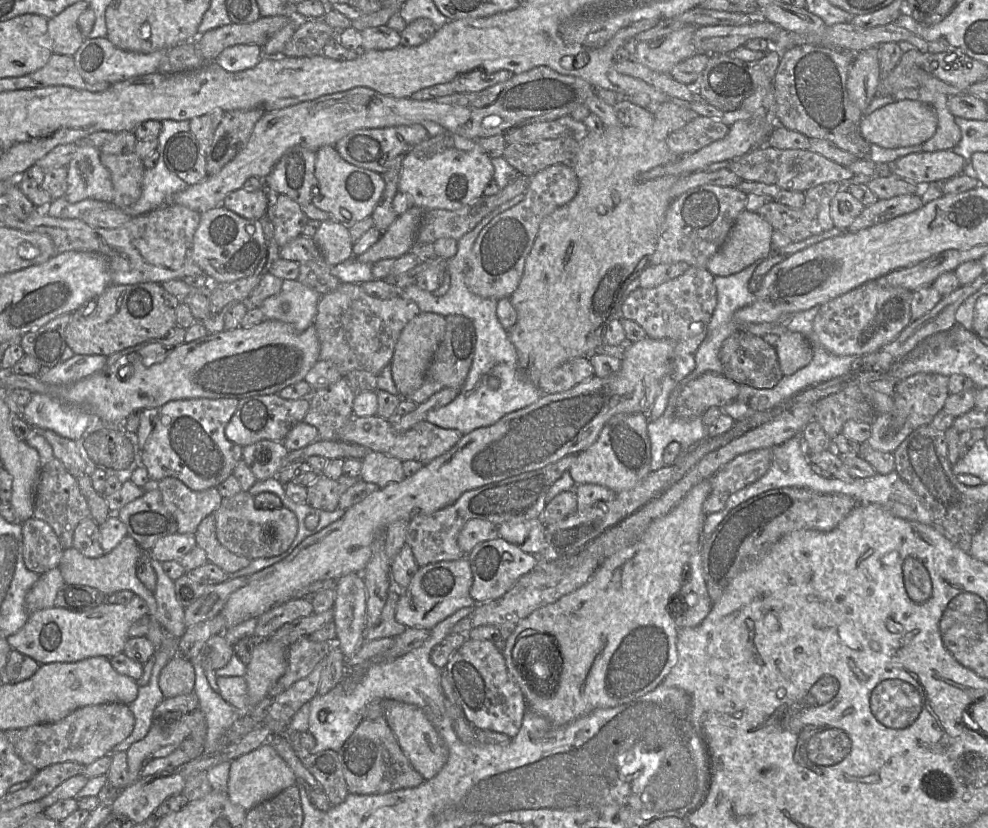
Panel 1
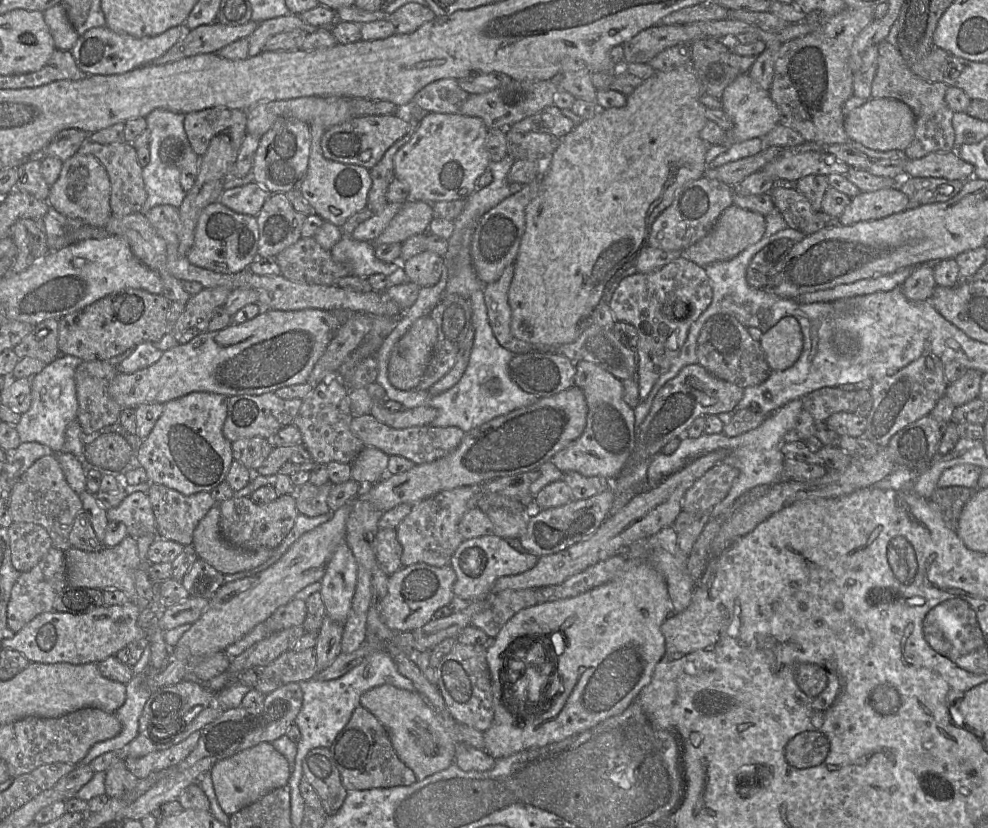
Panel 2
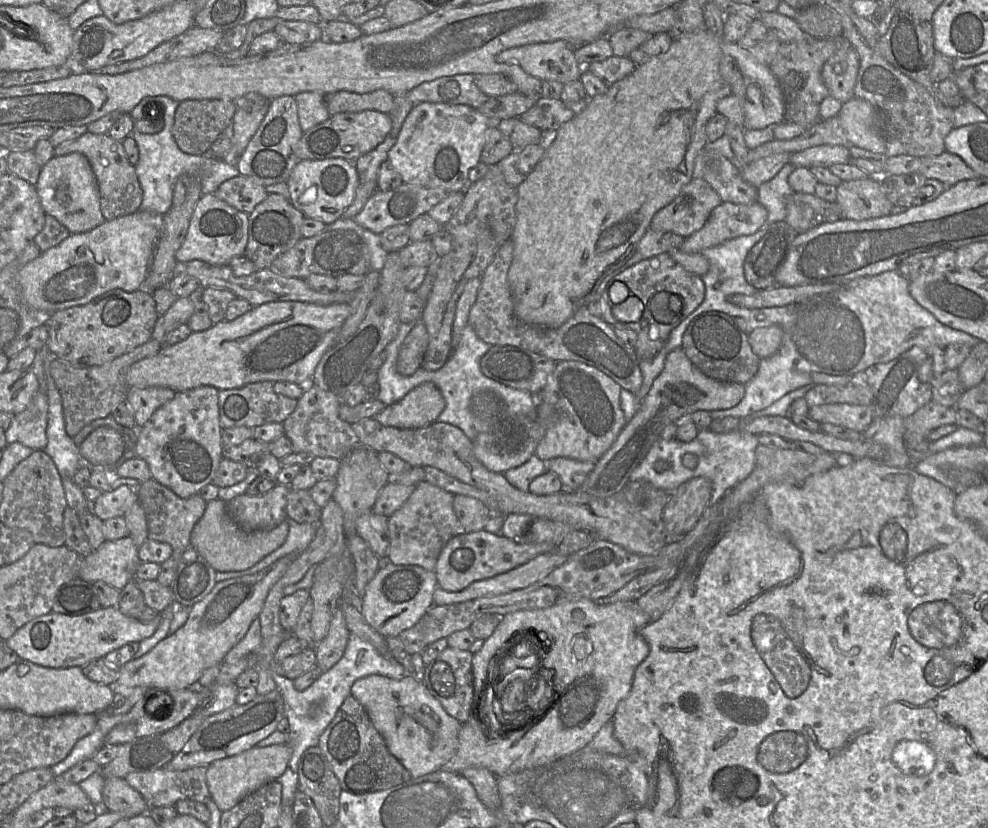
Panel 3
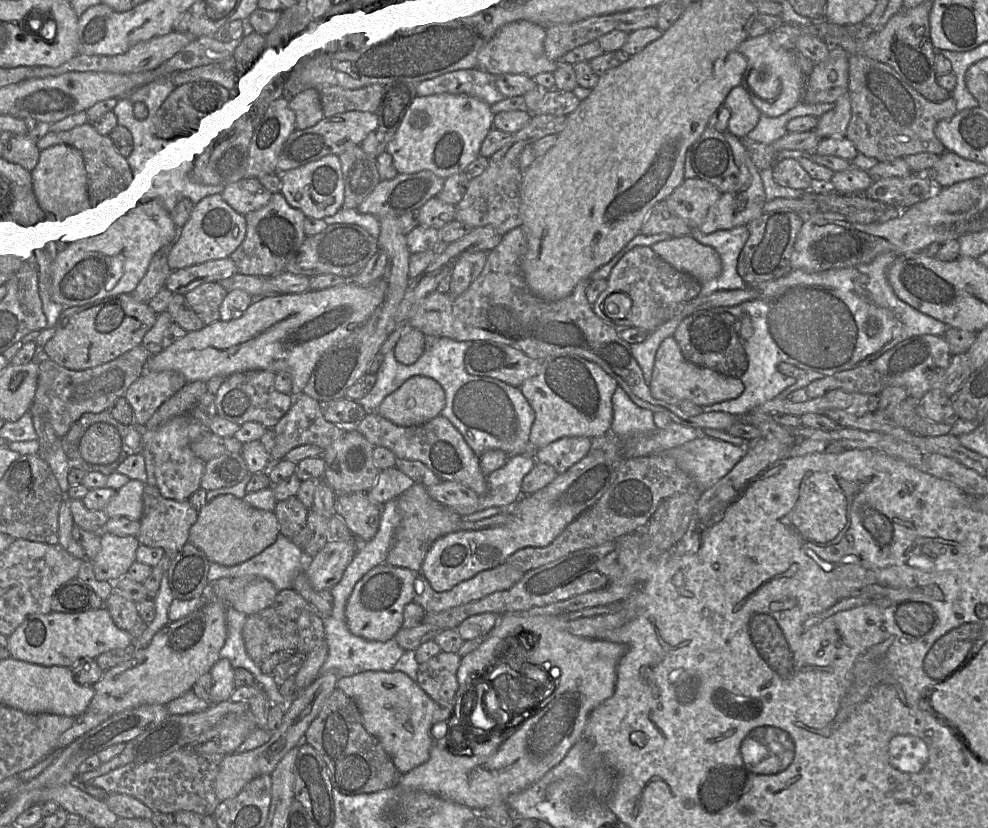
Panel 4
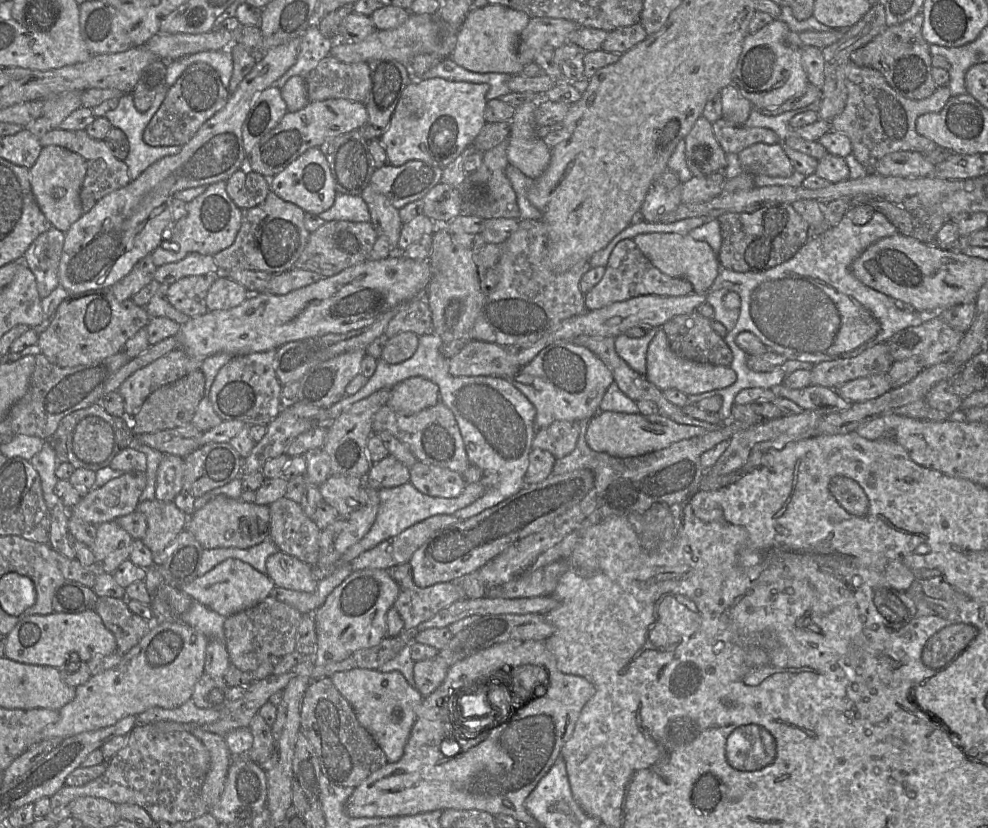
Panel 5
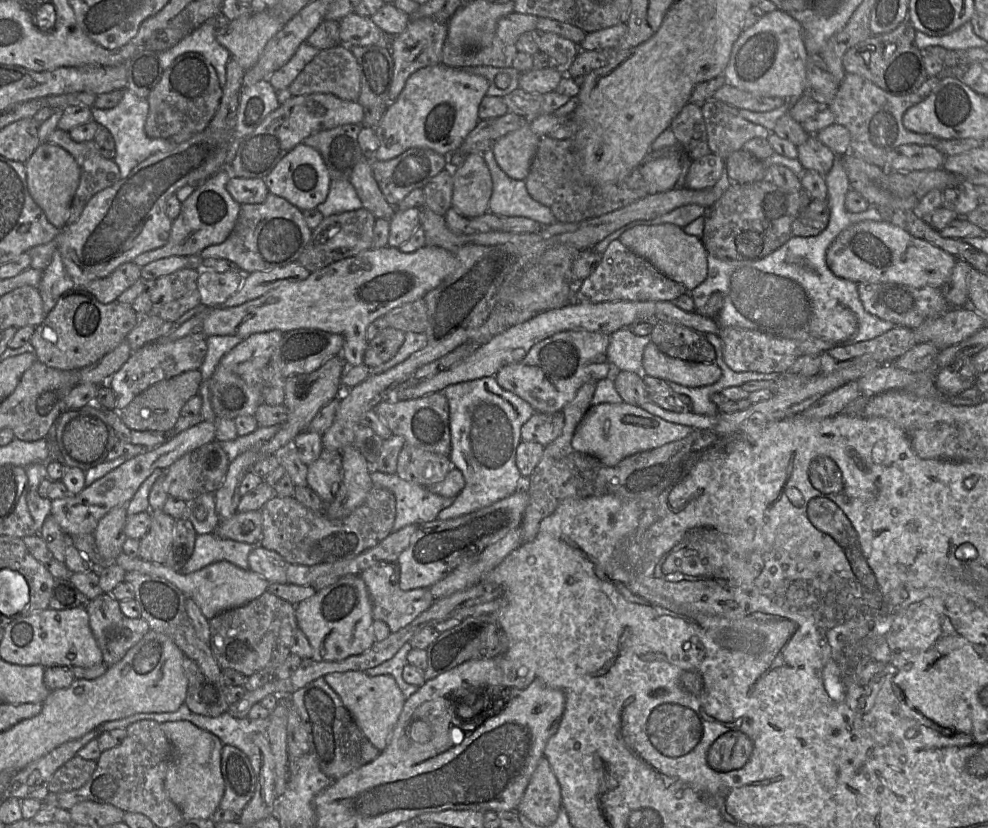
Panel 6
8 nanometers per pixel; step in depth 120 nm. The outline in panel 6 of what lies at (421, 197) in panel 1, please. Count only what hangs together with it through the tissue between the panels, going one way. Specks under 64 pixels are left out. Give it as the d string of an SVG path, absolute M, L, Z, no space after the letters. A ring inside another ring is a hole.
M443 63L414 72L374 128L379 145L373 159L391 160L410 148L428 148L450 157L480 120L478 107L488 88L485 77Z

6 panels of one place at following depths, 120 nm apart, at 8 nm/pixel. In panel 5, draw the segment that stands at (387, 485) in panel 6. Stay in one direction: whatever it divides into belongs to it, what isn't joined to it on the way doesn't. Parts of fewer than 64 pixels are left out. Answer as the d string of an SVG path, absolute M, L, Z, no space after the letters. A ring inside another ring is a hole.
M489 473L483 476L479 481L472 484L467 484L464 491L455 498L429 496L419 491L410 482L397 487L379 489L379 507L375 518L375 523L373 524L371 530L362 540L352 546L345 553L341 559L341 564L333 574L318 582L316 591L320 598L320 606L325 602L327 596L354 572L350 566L350 562L363 552L376 547L387 539L399 535L407 528L427 518L440 514L454 514L456 511L472 504L478 498L483 496L487 490L495 487L498 482L499 475L497 473Z

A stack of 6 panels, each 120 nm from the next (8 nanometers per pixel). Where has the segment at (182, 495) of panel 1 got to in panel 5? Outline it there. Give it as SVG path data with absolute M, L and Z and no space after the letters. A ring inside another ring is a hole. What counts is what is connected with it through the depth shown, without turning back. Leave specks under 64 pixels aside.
M146 500L137 511L147 520L147 531L142 542L152 552L153 564L161 567L177 536L187 527L188 518L173 502Z

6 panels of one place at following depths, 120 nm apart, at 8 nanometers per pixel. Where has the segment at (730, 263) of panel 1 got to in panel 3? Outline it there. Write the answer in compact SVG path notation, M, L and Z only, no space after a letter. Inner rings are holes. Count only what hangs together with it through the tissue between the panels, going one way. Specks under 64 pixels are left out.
M722 201L713 209L704 226L685 238L680 249L685 253L702 253L730 239L754 234L767 218L768 211L758 201L750 204Z

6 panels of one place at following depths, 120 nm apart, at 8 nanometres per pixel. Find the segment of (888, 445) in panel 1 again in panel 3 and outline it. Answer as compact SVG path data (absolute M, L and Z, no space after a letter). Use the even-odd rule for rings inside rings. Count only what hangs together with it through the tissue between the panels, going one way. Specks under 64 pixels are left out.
M913 346L897 358L870 366L865 370L868 383L873 392L873 419L900 416L904 419L932 400L934 381L946 370L945 348L929 346L926 348ZM931 358L933 370L931 381L921 382L918 377L923 362Z

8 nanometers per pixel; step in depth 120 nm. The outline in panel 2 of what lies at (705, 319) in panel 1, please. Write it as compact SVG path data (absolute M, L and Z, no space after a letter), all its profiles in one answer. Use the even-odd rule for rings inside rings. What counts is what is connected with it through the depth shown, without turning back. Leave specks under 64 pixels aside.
M682 255L657 271L647 274L637 272L623 277L617 283L609 307L616 321L630 323L637 330L636 380L642 397L646 396L652 384L657 383L659 376L670 369L691 326L708 308L712 299L713 290L705 268Z

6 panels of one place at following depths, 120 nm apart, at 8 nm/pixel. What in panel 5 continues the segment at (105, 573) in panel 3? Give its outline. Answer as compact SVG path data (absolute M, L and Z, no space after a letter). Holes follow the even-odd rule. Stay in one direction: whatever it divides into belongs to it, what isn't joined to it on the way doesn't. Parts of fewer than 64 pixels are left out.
M117 521L98 525L92 548L95 568L98 572L112 574L123 561L129 558L133 541L134 539Z

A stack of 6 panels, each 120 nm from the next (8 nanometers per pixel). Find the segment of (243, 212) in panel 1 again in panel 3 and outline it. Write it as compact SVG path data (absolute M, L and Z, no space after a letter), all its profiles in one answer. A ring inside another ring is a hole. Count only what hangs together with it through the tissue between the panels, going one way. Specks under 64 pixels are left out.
M247 176L231 178L217 188L216 196L233 208L250 214L268 195L264 186Z

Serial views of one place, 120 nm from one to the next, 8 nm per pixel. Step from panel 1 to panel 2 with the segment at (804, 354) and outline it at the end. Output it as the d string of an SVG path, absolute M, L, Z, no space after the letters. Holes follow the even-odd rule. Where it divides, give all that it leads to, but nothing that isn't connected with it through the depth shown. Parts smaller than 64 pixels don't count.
M791 316L782 318L762 334L759 343L771 370L790 368L803 351L803 334L799 322Z

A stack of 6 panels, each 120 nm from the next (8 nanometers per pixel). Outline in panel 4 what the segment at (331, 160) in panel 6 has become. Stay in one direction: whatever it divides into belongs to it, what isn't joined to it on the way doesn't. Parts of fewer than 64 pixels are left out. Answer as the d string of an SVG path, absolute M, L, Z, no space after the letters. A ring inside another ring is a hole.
M354 145L339 155L344 179L343 208L357 209L381 180L377 160L367 155L360 145Z

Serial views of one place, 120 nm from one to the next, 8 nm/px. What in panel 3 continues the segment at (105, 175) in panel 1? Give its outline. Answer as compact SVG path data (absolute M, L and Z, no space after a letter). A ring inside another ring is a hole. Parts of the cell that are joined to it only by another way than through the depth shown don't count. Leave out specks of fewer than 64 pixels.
M81 153L51 158L42 166L35 188L46 215L56 218L71 234L88 232L106 221L100 208L96 177L90 162Z

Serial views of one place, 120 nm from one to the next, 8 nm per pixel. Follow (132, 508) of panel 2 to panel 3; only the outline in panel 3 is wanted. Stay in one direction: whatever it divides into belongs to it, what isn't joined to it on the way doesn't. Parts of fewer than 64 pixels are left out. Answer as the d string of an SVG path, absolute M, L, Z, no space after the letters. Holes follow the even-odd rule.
M121 485L116 489L102 492L92 504L92 511L101 520L124 516L126 511L138 501L136 489Z

